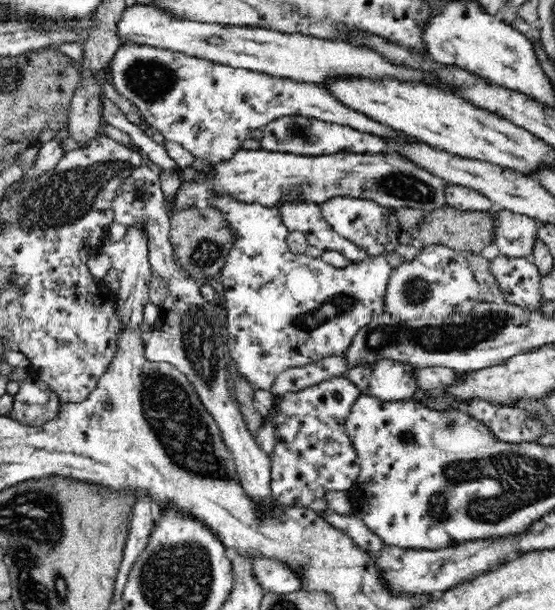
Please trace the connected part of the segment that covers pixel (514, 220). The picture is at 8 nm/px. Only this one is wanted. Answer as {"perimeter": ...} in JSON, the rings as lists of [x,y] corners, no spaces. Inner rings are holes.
{"perimeter":[[[494,210],[496,215],[496,234],[493,243],[497,244],[503,255],[515,258],[532,256],[538,232],[535,220],[523,214],[509,213],[506,210]]]}

